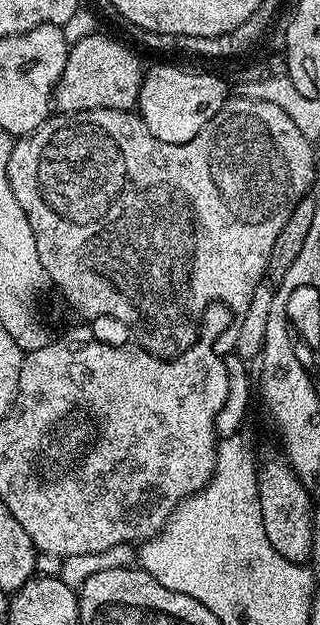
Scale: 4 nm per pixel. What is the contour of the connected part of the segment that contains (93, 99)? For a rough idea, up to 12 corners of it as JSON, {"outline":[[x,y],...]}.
{"outline":[[101,34],[68,49],[54,108],[131,112],[140,60]]}

